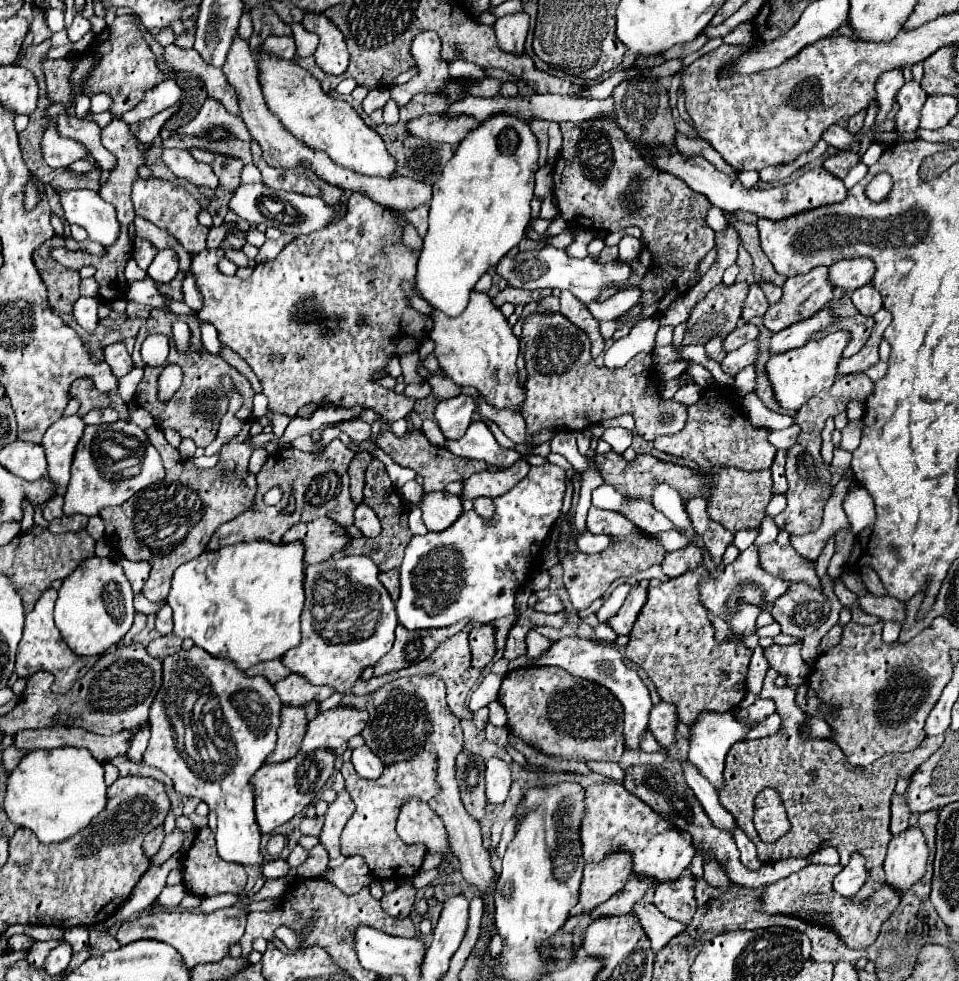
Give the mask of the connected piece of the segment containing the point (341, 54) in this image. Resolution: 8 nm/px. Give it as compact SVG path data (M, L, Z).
M313 11L305 13L301 25L307 31L313 31L319 35L319 47L315 51L317 65L329 75L343 73L347 69L349 53L339 27L331 19L327 19L323 13L313 13Z

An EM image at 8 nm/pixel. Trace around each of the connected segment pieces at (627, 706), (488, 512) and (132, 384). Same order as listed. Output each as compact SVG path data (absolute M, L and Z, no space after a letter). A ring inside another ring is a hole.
M563 637L557 643L553 643L553 647L539 661L535 661L535 665L549 665L549 667L557 665L575 677L601 683L603 687L613 691L613 695L617 697L617 701L623 705L623 711L625 711L625 745L629 749L639 749L643 735L649 731L649 711L653 709L653 701L639 673L635 669L629 669L623 663L623 657L615 647L603 645L593 639Z
M473 499L473 505L475 505L475 511L481 515L481 517L491 517L493 515L493 501L491 499Z
M135 367L129 375L125 375L125 377L119 379L119 395L123 397L125 403L129 403L133 399L135 389L137 389L137 385L139 385L141 379L143 379L143 369L141 367Z

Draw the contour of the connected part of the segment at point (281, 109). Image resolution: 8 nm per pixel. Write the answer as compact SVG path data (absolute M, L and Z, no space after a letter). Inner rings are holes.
M261 55L259 81L271 113L275 113L283 127L293 137L301 139L301 143L313 147L313 151L325 151L333 163L341 163L341 167L349 167L361 175L385 179L397 175L397 161L393 155L389 155L381 135L367 127L347 101L339 101L323 93L319 81L309 71L297 67L293 61Z

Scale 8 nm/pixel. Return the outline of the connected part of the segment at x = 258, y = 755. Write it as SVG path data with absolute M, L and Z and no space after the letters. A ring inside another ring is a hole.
M191 647L189 651L181 649L175 655L167 655L163 659L163 683L155 695L155 701L151 703L149 709L149 725L151 725L151 739L147 745L147 751L143 755L143 763L163 771L167 777L171 777L173 781L173 789L179 795L185 797L199 797L201 801L205 801L209 805L211 811L215 811L217 815L217 851L221 855L221 859L225 861L233 861L233 863L241 863L241 865L261 865L263 857L259 851L259 839L261 839L261 829L257 827L255 821L255 801L253 801L253 785L251 785L251 777L253 773L265 763L267 755L275 749L275 741L277 741L277 727L281 725L281 699L277 699L277 691L275 687L269 683L269 679L261 679L261 677L249 677L245 675L245 671L237 671L237 667L233 667L233 663L225 663L225 659L213 659L213 655L205 655L205 651Z

